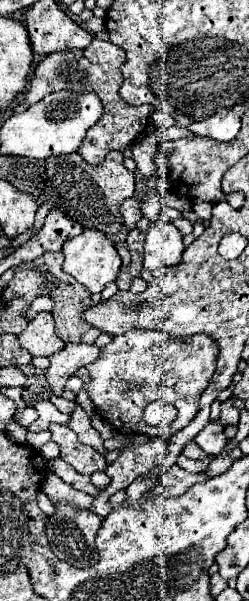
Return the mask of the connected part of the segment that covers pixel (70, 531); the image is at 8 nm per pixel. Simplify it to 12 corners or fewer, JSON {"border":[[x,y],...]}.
{"border":[[68,502],[46,522],[52,552],[74,568],[98,560],[102,518]]}

